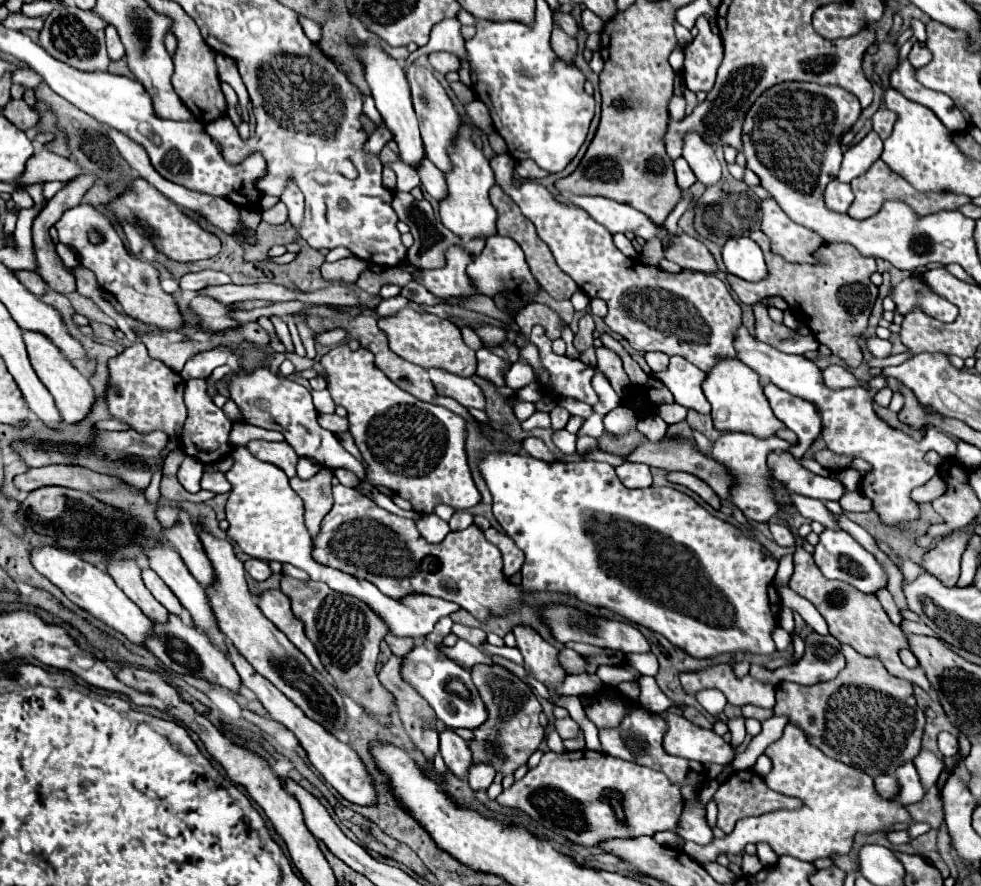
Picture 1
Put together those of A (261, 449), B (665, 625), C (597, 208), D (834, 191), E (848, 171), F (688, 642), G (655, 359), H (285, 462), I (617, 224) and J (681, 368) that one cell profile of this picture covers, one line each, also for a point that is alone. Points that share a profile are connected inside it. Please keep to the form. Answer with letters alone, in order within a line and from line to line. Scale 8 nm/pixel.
A H
B F
C I
D
E
G
J

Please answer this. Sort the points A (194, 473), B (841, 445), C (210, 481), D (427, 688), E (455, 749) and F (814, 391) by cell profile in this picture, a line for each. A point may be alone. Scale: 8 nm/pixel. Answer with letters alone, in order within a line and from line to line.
A
B F
C
D
E

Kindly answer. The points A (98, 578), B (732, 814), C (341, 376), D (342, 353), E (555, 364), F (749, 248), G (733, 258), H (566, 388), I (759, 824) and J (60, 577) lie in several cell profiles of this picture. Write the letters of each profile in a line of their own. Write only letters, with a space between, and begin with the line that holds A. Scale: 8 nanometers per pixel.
A J
B
C D
E H
F G
I

